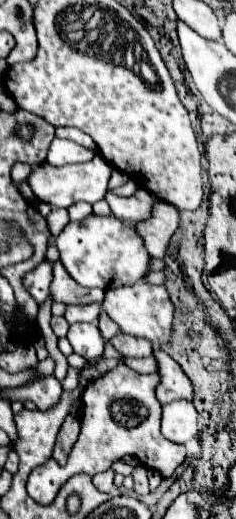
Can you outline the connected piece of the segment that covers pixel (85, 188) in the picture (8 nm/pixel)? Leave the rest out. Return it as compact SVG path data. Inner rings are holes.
M94 154L90 162L82 164L64 164L64 166L52 166L48 162L42 162L32 168L26 182L30 184L34 196L52 208L70 208L76 202L88 202L94 204L104 198L108 190L108 178L110 178L110 164L100 156Z

